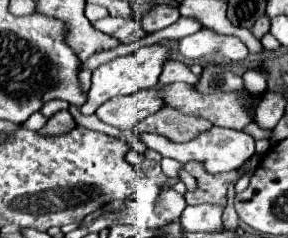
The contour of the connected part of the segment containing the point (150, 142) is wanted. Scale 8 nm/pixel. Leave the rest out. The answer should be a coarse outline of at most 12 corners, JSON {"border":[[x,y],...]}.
{"border":[[211,128],[191,142],[153,133],[138,138],[183,164],[211,174],[235,170],[255,154],[245,130]]}

